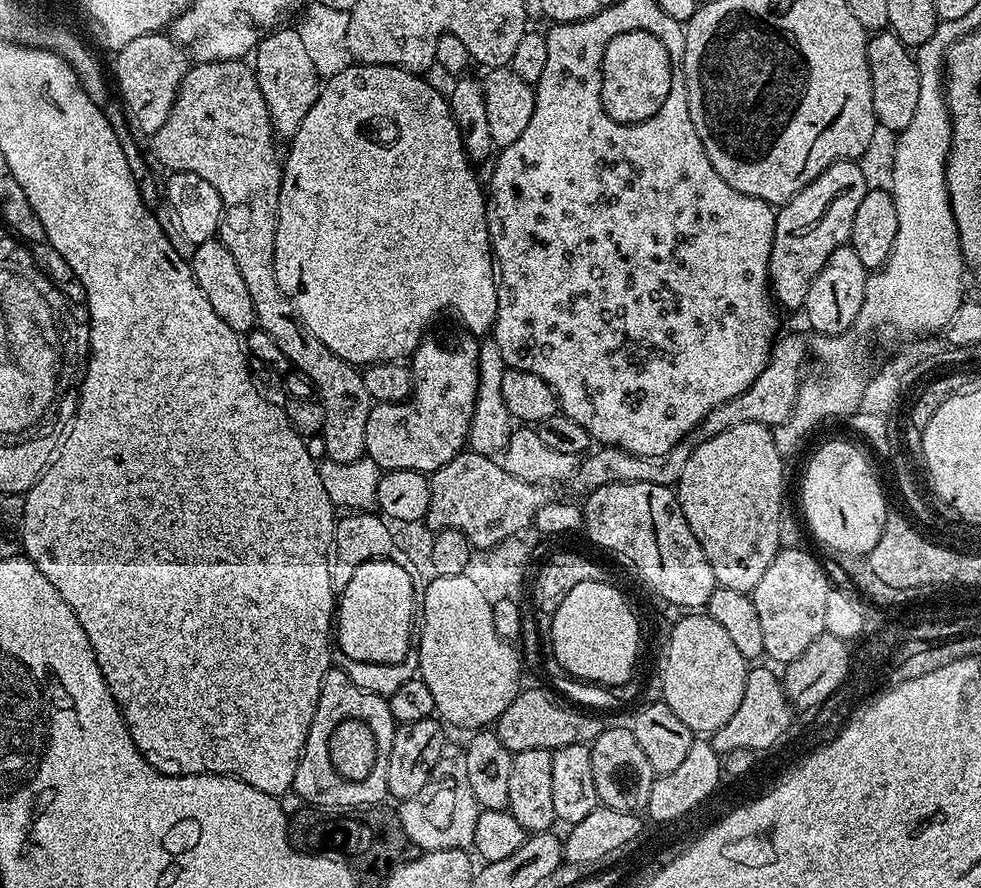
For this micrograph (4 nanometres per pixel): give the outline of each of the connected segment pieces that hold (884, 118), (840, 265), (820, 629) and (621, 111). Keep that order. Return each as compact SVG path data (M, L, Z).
M890 30L875 33L868 42L868 69L872 83L872 101L877 125L891 134L899 134L914 118L914 109L918 107L918 70L913 53Z
M851 243L834 250L830 258L826 258L826 266L818 270L814 282L810 282L810 290L804 299L802 315L808 319L813 333L821 336L843 337L847 328L851 329L858 318L858 310L862 310L862 298L866 290L869 269L862 266L862 258L853 250Z
M803 547L781 548L777 552L774 562L770 562L770 566L766 566L766 574L762 574L758 586L754 586L750 593L754 602L754 610L758 610L758 618L762 625L764 656L767 659L777 660L777 665L780 666L786 665L802 655L806 646L810 646L810 642L814 642L825 632L826 594L830 587L830 581L828 581L827 574L824 573L823 566L810 553L804 551Z
M627 31L612 38L603 54L600 67L603 109L619 124L637 124L661 109L670 92L674 65L672 54L662 42L646 31Z

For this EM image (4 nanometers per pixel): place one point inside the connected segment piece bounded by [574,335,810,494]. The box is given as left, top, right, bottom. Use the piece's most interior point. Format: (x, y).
(769, 400)

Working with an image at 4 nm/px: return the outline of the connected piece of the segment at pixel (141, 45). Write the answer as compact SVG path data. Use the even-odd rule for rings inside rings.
M168 34L134 38L134 42L126 42L126 46L118 49L115 56L116 88L120 91L124 116L128 119L129 126L145 134L157 132L176 100L176 92L190 67L189 57Z

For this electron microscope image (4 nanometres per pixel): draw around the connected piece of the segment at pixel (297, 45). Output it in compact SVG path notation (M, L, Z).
M279 28L260 37L254 49L254 71L258 90L262 90L262 98L266 100L272 131L281 141L288 142L298 126L302 126L302 118L306 118L310 106L314 106L322 87L322 77L314 68L313 60L307 54L297 29Z

